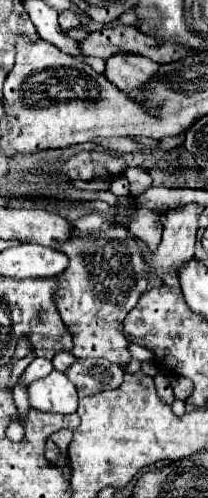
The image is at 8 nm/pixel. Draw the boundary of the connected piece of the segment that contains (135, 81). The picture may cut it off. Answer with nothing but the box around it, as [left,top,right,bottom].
[105,53,159,95]

